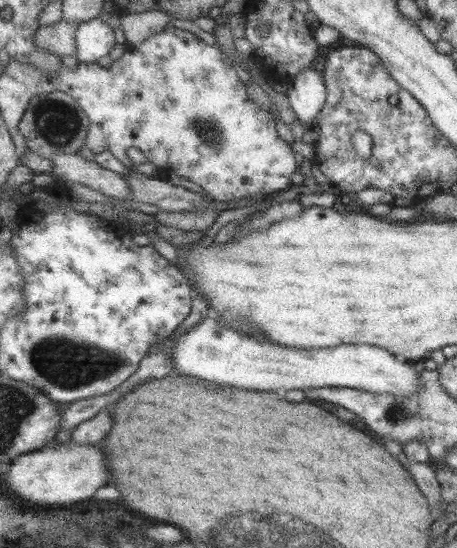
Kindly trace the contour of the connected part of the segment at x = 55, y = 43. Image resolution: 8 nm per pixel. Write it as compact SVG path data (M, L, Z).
M59 22L38 26L33 33L36 50L67 58L75 57L75 31L79 23Z

